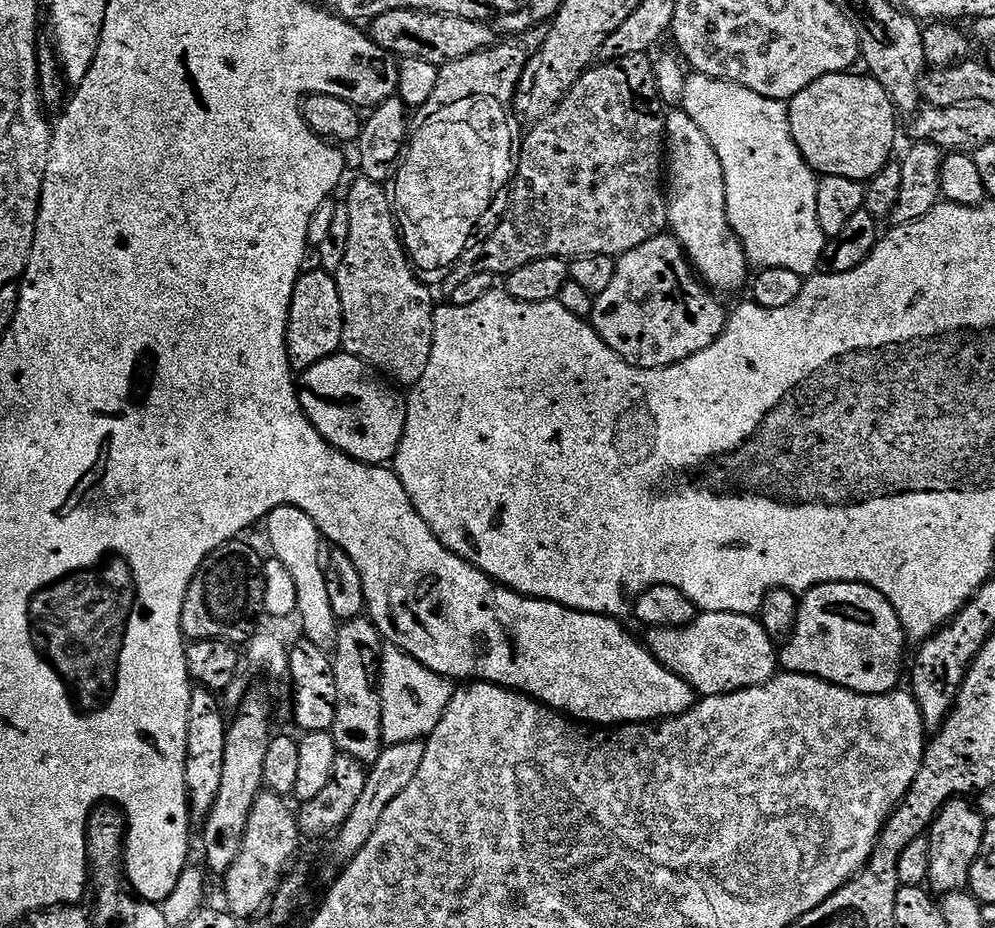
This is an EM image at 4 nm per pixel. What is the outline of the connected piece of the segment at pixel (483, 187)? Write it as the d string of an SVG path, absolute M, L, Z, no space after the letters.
M494 97L459 101L460 104L451 103L449 108L440 105L439 109L425 104L420 125L417 128L415 125L394 177L394 208L399 223L408 224L406 251L413 265L419 268L420 264L421 273L448 268L463 258L464 251L468 247L469 251L477 239L479 220L488 212L488 200L492 200L492 194L504 180L513 179L508 174L508 121L511 119L504 120L504 112L500 112L500 104Z

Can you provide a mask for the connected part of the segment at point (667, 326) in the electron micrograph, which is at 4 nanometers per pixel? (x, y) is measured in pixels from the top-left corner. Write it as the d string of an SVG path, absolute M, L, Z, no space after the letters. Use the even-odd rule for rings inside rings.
M661 234L642 242L642 246L616 260L616 273L610 286L595 297L590 323L596 333L628 363L635 364L637 368L669 368L706 350L706 346L724 332L722 314L726 311L725 305L720 305L711 295L715 296L698 279L684 249L680 247L680 241L671 234Z

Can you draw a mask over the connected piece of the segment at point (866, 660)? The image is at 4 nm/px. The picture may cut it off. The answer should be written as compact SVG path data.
M856 581L820 584L803 593L796 633L781 647L779 663L787 673L816 676L864 696L880 696L899 687L906 644L903 627L889 597L871 585Z

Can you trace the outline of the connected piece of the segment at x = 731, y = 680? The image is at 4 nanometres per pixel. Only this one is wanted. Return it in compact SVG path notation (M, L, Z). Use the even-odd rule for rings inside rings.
M703 611L683 628L653 629L648 648L656 660L679 674L699 695L721 696L766 683L764 672L760 672L764 664L756 664L763 627L761 619L752 614Z

